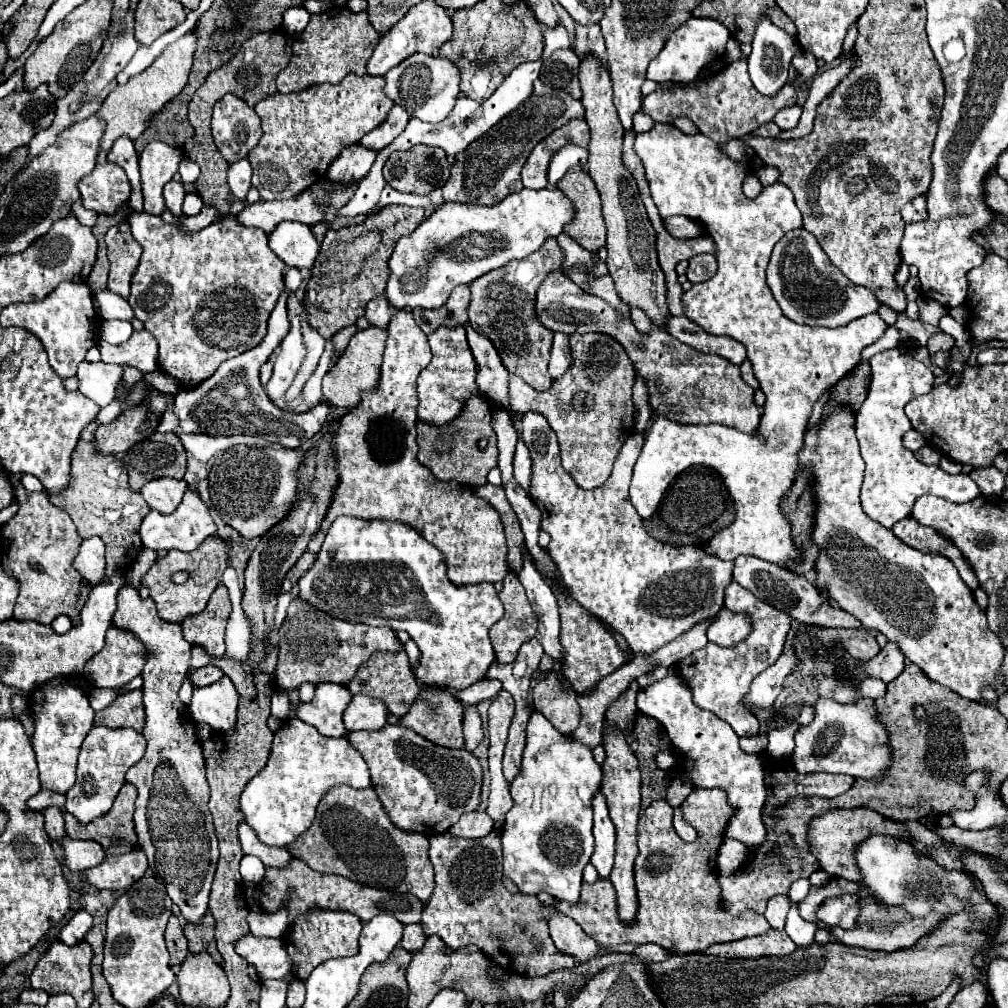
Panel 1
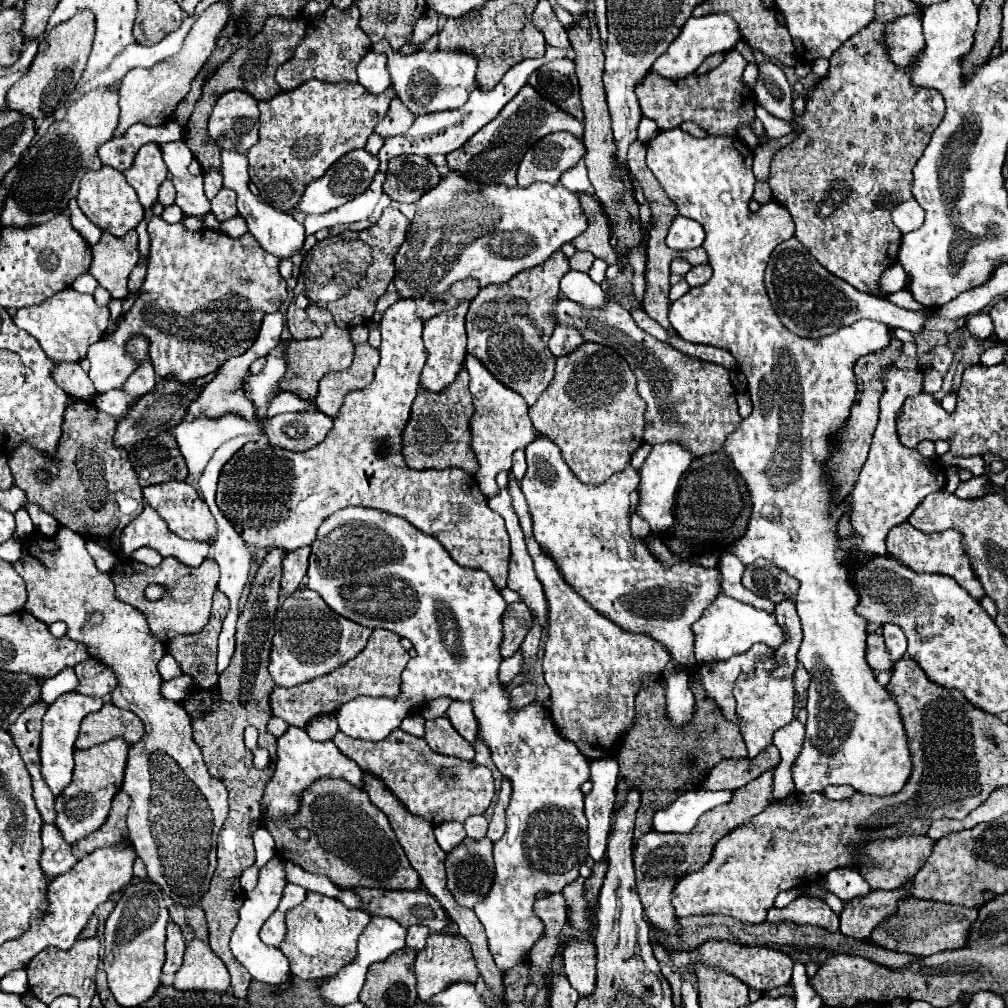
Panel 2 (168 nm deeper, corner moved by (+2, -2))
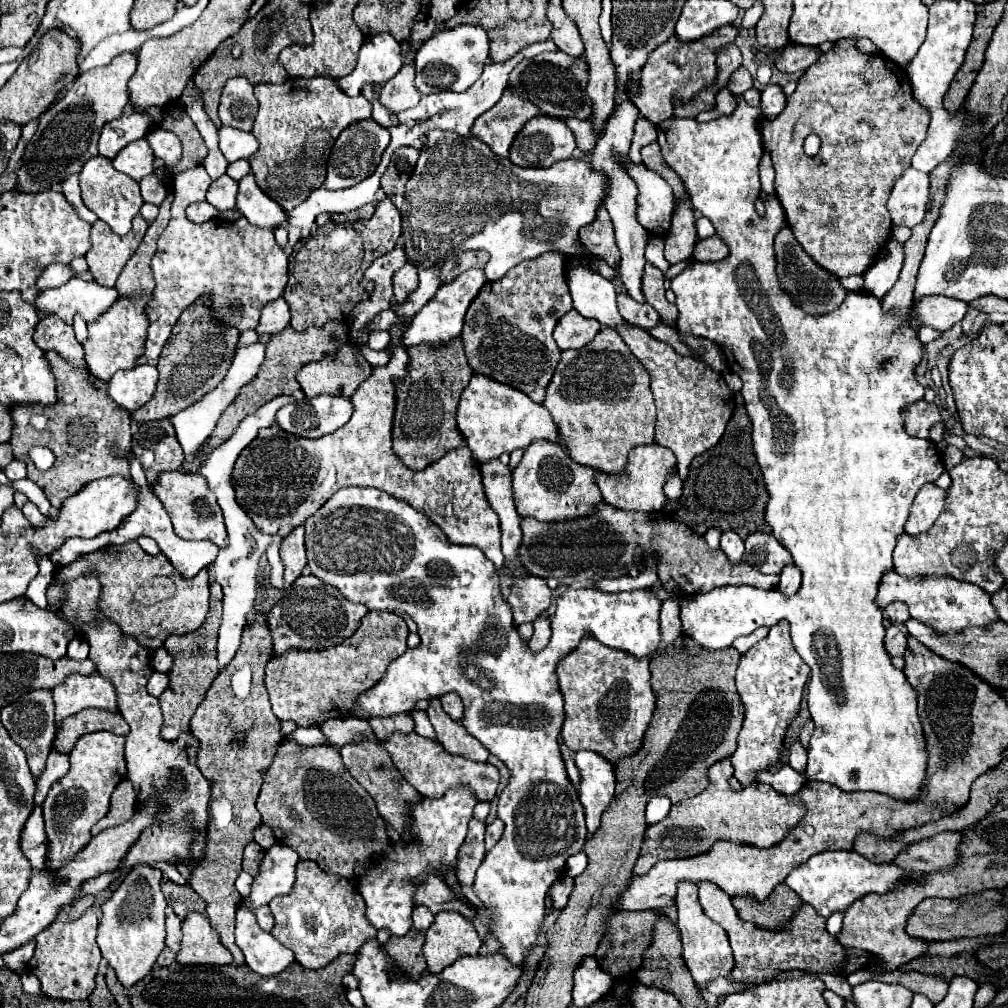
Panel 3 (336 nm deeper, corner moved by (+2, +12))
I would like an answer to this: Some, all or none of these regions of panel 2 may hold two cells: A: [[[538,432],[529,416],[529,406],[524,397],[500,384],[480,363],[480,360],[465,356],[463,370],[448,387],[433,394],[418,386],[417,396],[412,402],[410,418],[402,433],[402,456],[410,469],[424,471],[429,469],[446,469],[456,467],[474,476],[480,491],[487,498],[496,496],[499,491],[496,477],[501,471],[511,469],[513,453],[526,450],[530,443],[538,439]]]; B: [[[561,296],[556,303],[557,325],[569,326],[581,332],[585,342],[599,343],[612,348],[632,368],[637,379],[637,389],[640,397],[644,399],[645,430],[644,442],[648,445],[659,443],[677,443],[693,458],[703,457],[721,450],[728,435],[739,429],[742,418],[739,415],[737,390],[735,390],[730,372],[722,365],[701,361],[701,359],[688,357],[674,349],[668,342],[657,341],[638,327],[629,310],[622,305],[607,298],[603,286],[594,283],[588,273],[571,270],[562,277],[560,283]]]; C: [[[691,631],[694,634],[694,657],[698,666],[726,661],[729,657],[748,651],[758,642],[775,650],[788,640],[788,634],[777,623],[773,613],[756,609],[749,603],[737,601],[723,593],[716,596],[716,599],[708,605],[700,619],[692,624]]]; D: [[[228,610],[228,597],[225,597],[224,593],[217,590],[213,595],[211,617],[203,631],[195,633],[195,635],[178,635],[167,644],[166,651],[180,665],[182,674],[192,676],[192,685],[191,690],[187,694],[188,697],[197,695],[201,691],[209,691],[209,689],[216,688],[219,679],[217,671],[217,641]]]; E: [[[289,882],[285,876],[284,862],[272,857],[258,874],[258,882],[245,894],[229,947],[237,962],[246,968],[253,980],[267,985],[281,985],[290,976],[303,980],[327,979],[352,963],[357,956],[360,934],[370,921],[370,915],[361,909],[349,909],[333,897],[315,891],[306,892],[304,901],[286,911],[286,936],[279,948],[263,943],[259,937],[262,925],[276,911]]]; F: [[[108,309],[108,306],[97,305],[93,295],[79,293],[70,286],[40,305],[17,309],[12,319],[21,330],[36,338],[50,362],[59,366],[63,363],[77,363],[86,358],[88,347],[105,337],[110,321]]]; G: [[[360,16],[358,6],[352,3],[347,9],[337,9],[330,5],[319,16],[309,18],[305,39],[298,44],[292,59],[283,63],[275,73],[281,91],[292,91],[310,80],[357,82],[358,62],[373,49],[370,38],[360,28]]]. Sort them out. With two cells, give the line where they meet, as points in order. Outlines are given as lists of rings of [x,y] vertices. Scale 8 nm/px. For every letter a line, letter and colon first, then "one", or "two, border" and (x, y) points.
A: two, border (464, 365), (473, 410), (468, 423), (470, 449), (478, 465), (474, 475)
B: two, border (562, 297), (569, 298), (579, 306), (587, 309), (598, 309), (608, 299)
C: one
D: one
E: two, border (279, 948), (288, 961), (291, 975)
F: one
G: one

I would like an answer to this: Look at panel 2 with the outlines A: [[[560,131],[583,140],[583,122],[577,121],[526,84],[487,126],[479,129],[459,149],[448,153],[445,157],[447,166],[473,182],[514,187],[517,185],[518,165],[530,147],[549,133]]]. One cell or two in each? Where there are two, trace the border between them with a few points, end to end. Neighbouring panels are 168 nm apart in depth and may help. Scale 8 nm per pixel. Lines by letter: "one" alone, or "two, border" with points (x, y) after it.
A: one

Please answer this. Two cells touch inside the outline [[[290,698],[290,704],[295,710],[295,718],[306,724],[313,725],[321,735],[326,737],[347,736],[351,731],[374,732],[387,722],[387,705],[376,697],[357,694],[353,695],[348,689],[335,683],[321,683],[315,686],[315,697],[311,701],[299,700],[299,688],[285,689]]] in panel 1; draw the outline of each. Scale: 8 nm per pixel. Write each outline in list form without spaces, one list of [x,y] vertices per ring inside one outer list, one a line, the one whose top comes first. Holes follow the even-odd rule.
[[[328,682],[318,684],[315,686],[315,697],[305,702],[299,700],[299,688],[285,689],[285,692],[295,710],[295,718],[313,725],[323,736],[347,736],[343,714],[353,694],[345,686]]]
[[[357,694],[352,696],[352,701],[344,711],[343,723],[347,732],[374,732],[386,724],[388,712],[387,705],[380,699]]]

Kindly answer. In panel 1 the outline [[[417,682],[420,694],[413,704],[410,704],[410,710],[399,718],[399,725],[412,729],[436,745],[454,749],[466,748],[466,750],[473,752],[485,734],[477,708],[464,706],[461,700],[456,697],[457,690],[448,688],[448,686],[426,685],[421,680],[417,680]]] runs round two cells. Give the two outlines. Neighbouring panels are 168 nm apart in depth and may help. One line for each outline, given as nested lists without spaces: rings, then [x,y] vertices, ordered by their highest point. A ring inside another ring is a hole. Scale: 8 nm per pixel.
[[[417,680],[417,682],[420,687],[420,694],[413,704],[410,704],[410,710],[399,718],[399,725],[412,729],[436,745],[454,749],[465,748],[463,736],[465,706],[456,697],[457,690],[448,688],[448,686],[426,685],[421,680]]]
[[[465,706],[463,719],[463,736],[466,750],[473,752],[481,743],[483,726],[479,712],[475,706]]]

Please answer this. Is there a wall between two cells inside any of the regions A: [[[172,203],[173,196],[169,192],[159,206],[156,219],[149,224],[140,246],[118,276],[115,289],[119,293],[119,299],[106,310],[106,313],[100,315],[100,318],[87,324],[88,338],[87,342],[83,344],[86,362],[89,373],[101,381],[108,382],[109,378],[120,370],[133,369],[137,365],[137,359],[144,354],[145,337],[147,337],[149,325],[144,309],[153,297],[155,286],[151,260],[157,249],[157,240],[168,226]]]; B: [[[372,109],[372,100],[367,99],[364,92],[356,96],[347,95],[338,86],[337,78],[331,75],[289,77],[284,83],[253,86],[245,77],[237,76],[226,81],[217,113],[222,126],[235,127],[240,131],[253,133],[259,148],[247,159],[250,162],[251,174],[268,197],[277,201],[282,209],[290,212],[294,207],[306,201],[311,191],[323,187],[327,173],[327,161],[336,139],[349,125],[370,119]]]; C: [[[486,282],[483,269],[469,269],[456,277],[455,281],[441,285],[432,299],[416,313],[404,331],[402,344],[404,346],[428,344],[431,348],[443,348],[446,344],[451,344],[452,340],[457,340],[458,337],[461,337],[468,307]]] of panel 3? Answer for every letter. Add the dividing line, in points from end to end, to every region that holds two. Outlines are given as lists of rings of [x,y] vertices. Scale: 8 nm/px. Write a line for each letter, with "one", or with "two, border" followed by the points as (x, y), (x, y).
A: two, border (152, 294), (143, 293), (119, 298)
B: two, border (253, 86), (252, 92), (257, 101), (258, 108), (255, 112), (251, 131)
C: one

